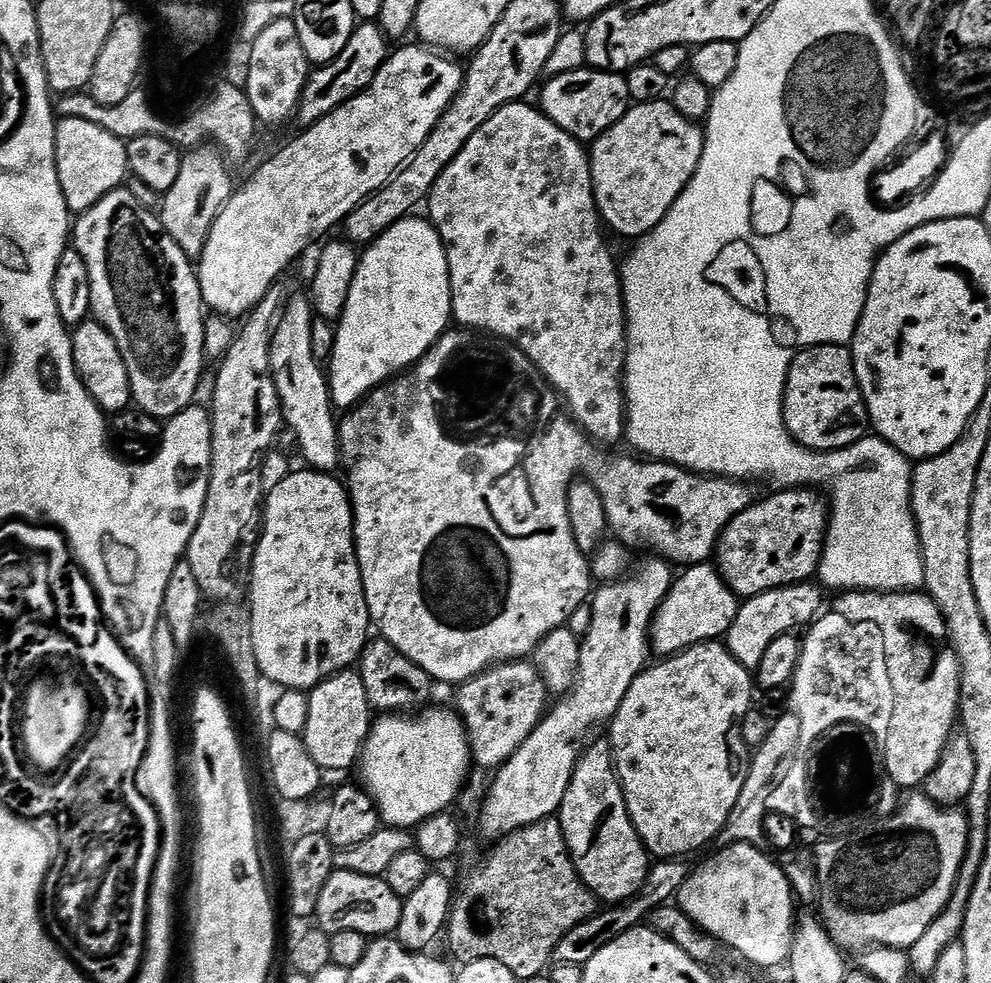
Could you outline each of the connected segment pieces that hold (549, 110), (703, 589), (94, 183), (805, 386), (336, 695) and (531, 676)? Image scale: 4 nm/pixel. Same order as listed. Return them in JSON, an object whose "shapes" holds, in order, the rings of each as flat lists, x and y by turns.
{"shapes":[[[583,66,573,72,549,79,538,101,544,115,566,134,581,142,594,142,610,126,627,114,630,107,630,86,627,79,615,70,601,70]],[[705,562,694,564,683,569,675,577,672,589,660,604,660,611,650,633,651,643,667,658,678,652,687,652,693,644,716,642,727,637,734,618,740,612,741,601,732,587,724,581,715,567]],[[82,117,61,119,56,126,56,173,72,214,83,214,106,194,117,191,130,176,128,145,102,125]],[[816,344,796,353,788,369,788,385,784,388,784,425,797,444,814,452,833,452,857,444,870,432,868,408,854,370,851,347,843,344]],[[355,671,338,672,311,689,302,739,320,769,348,768,357,763,370,731,368,712,370,705,364,683]],[[523,659,498,663,459,685,455,707,468,729,468,743,472,745,472,758,477,765,496,770,507,764,546,715,550,691,540,676,539,667,526,663]]]}

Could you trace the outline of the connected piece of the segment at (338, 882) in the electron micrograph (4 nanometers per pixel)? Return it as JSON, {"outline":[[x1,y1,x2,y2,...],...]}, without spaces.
{"outline":[[336,870,325,882,319,893,319,900,316,906,315,915,320,918,319,927,323,931,332,934,354,930,358,934,369,938,384,938,395,933,400,926,400,913,402,908,401,897,390,890,387,879,374,876,375,874,365,874,357,870]]}

